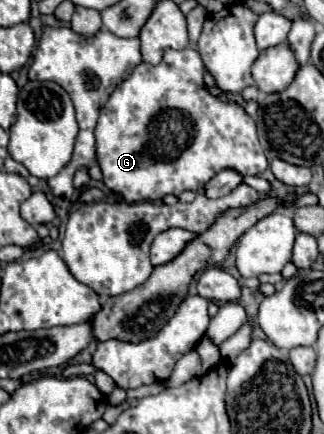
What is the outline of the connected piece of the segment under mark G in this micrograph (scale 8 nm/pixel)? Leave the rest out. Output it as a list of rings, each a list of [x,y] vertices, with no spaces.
[[[191,46],[185,50],[165,50],[157,66],[141,62],[131,76],[121,82],[101,108],[95,128],[97,162],[103,172],[103,184],[119,194],[127,204],[161,200],[167,194],[201,190],[219,170],[239,170],[239,174],[257,176],[267,168],[263,148],[257,140],[253,118],[239,104],[225,104],[209,94],[203,82],[203,62]]]

